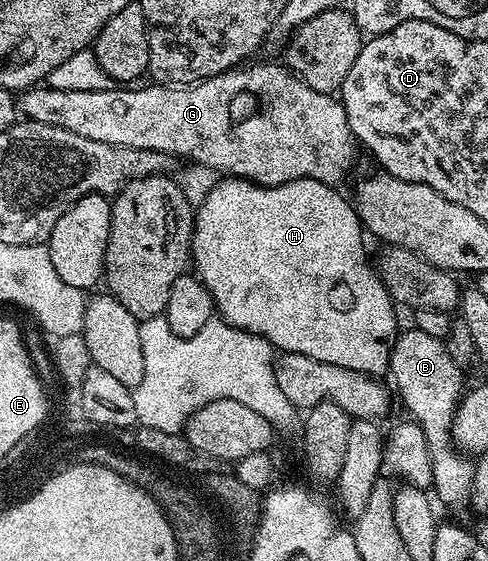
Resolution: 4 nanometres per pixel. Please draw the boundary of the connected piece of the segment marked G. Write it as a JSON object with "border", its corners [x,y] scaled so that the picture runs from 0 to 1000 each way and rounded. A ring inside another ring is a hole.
{"border":[[[506,114],[502,121],[475,121],[463,130],[430,137],[422,144],[408,144],[406,150],[387,155],[305,148],[307,152],[295,153],[293,159],[275,159],[283,155],[225,155],[234,159],[195,155],[180,162],[139,162],[137,159],[107,159],[100,150],[86,148],[76,155],[51,160],[43,168],[41,201],[51,214],[90,219],[98,226],[123,226],[131,234],[172,241],[172,248],[197,248],[197,255],[230,255],[246,262],[270,262],[295,269],[328,269],[330,273],[342,273],[350,283],[383,280],[385,285],[400,287],[402,292],[416,294],[422,301],[441,301],[443,307],[455,308],[447,312],[498,316],[504,323],[520,324],[523,330],[580,330],[592,323],[629,316],[631,319],[648,319],[666,330],[699,332],[699,323],[715,312],[725,285],[732,283],[734,273],[738,275],[738,260],[725,250],[725,235],[713,226],[713,205],[705,198],[699,178],[691,171],[658,166],[639,155],[631,155],[631,148],[623,148],[617,137],[594,128],[584,114],[510,116]]]}

